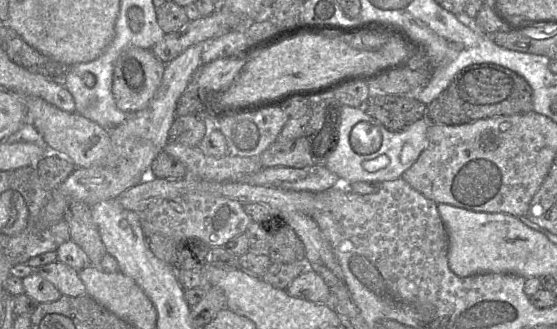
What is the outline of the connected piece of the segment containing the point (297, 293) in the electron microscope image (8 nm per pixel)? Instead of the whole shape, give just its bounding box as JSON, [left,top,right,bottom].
[285,269,331,305]

